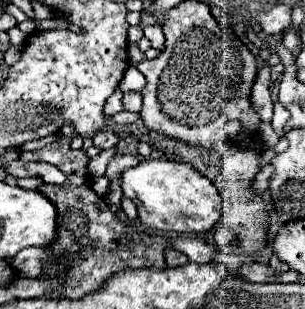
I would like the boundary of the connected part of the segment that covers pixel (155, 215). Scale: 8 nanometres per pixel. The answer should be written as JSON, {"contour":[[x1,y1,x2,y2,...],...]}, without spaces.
{"contour":[[142,160,138,166,122,172,124,196,138,206,142,226,152,232,200,234,210,230,222,214,222,200,216,186,192,164,172,160]]}

